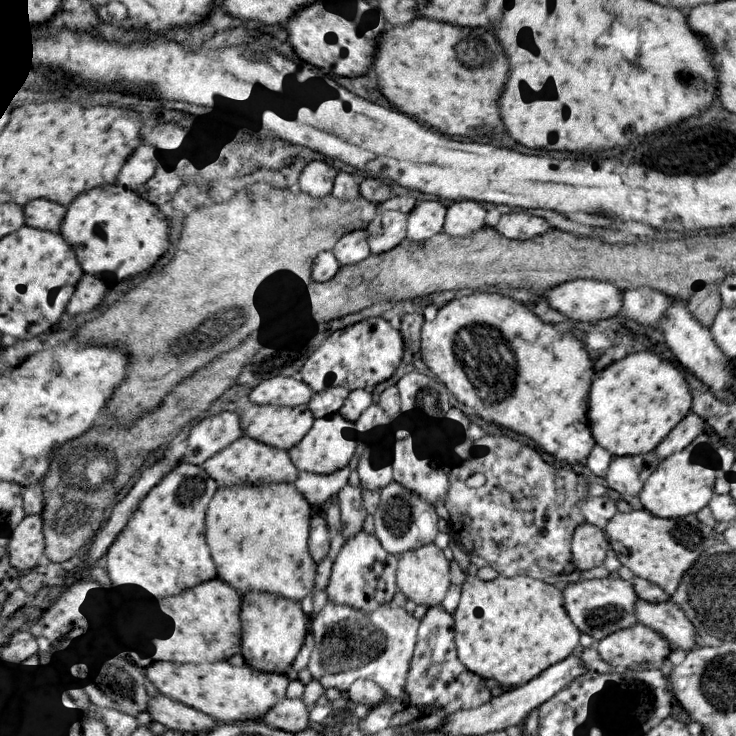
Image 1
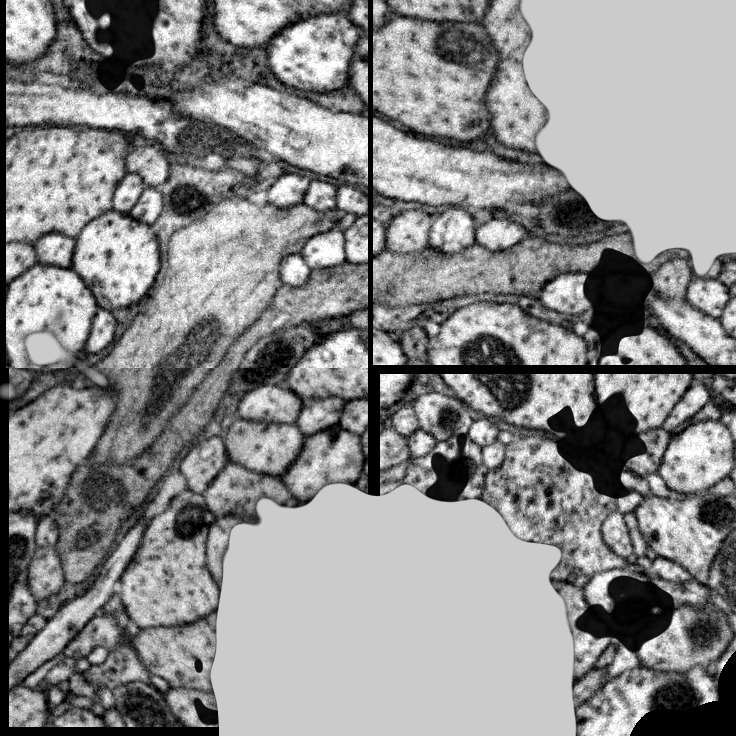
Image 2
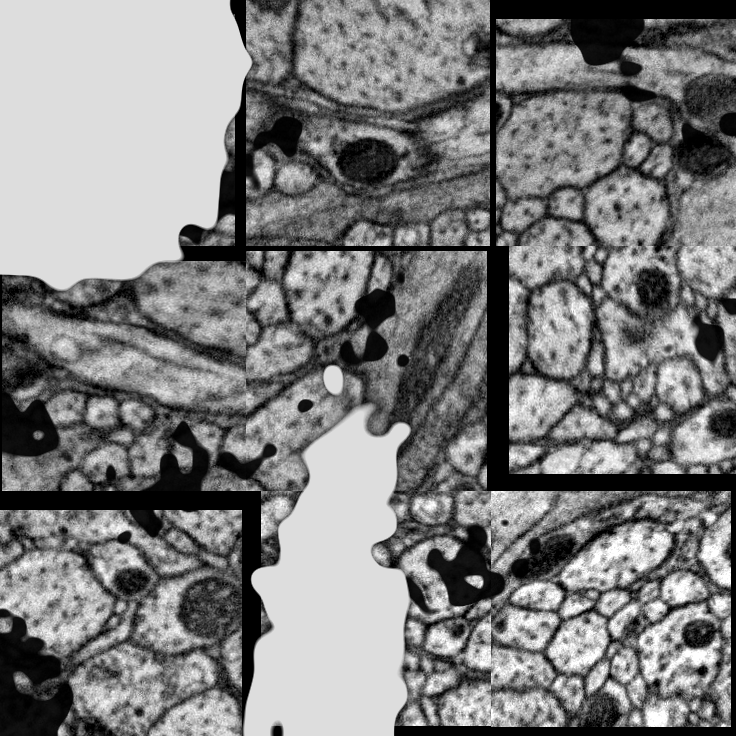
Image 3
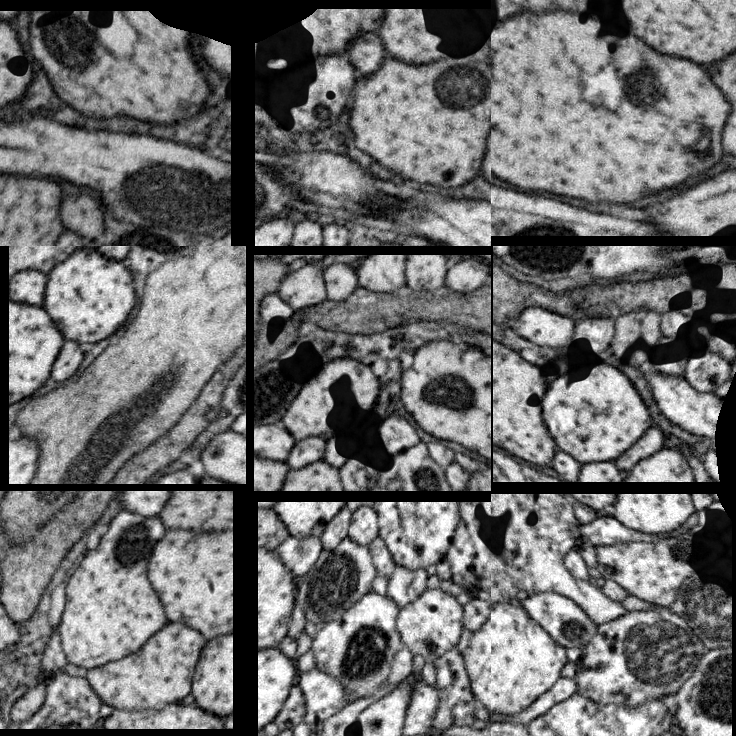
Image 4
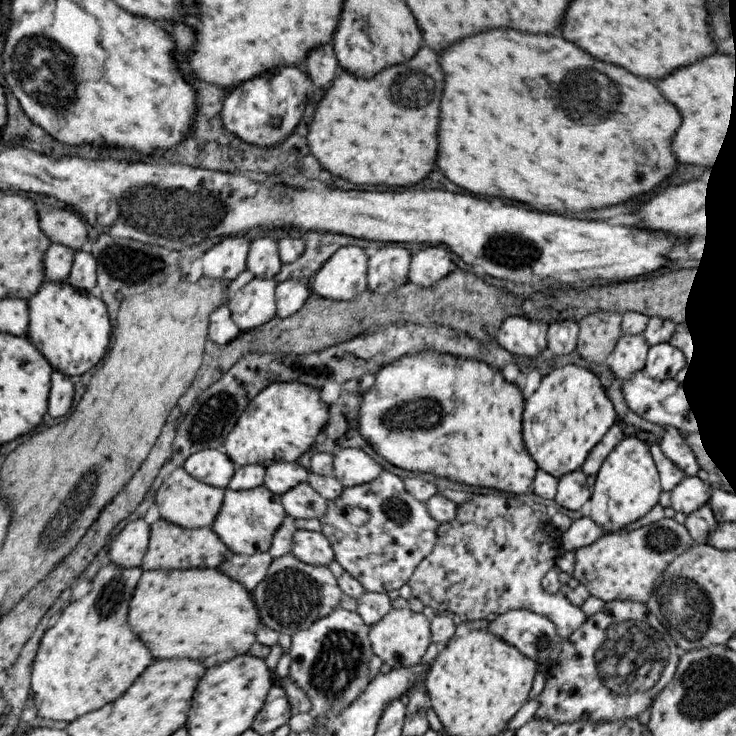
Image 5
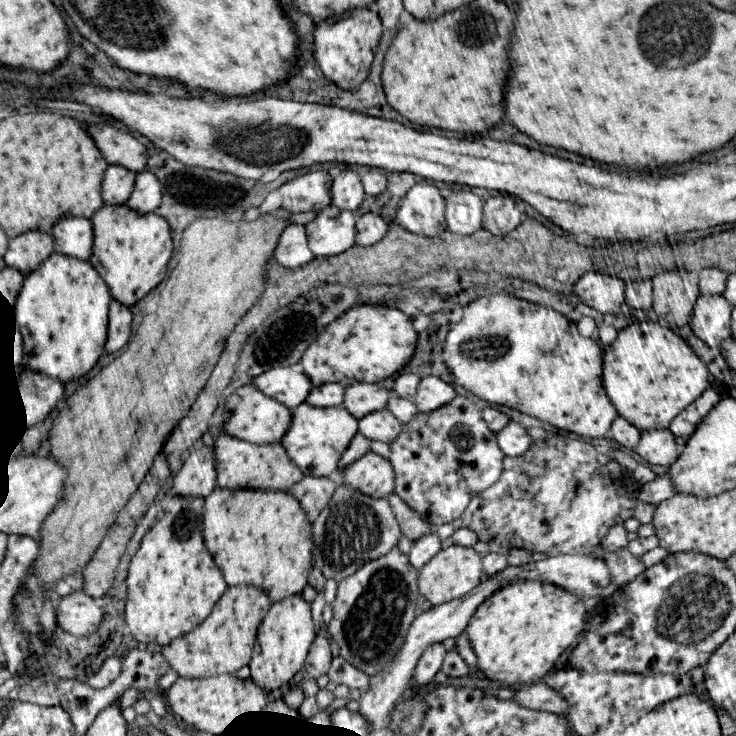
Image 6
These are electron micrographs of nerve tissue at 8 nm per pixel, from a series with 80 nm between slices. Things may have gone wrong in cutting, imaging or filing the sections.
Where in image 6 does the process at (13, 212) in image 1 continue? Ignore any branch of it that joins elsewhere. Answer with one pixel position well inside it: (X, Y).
(23, 254)

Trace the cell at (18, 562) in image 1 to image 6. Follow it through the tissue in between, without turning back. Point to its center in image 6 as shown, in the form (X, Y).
(77, 616)

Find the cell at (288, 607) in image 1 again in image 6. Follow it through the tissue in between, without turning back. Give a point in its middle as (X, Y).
(287, 631)

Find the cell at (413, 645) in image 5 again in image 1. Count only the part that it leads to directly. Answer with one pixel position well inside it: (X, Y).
(425, 575)

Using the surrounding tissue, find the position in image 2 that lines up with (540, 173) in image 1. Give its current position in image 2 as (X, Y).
(518, 174)

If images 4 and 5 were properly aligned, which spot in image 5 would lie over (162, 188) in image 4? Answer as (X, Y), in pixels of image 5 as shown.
(141, 201)

